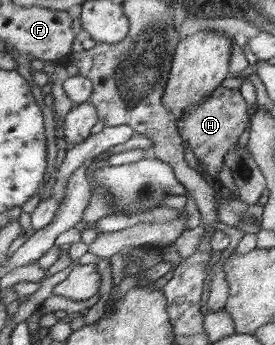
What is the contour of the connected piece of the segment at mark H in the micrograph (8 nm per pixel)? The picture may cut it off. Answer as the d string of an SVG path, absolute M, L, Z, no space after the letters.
M223 86L217 89L217 92L213 95L209 95L209 99L205 103L197 103L188 109L188 112L184 113L178 120L178 128L180 129L183 140L189 144L192 152L197 156L200 164L202 164L203 170L207 174L218 178L221 168L226 165L226 156L235 148L235 144L238 144L239 138L243 136L243 132L247 130L247 124L251 124L251 117L249 121L249 112L247 112L247 102L245 98L241 96L239 89L229 89Z

